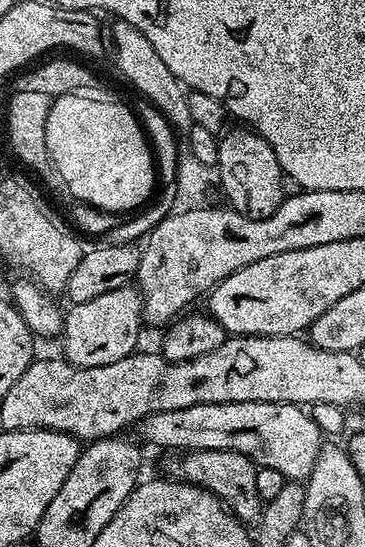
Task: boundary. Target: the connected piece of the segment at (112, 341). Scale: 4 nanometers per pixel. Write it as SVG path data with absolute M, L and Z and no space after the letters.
M135 286L109 290L109 294L101 294L101 298L71 304L63 317L62 359L78 368L109 366L140 347L139 327L144 324L143 294Z

